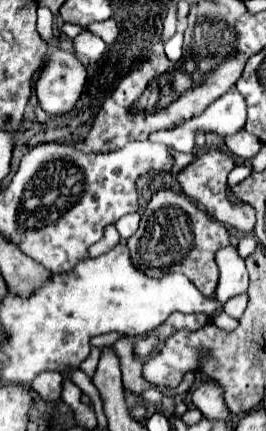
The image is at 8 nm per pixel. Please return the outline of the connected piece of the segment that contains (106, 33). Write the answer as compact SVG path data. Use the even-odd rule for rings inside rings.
M113 18L103 20L103 22L93 22L89 28L91 28L91 32L95 32L97 36L101 36L101 38L105 40L105 44L113 44L115 38L117 38L117 34L119 34L119 28L117 28L117 24L115 24Z

